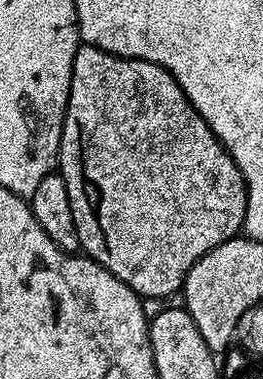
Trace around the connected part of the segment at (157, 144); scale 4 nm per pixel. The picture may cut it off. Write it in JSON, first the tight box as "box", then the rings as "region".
{"box":[57,45,246,300],"region":[[[85,45],[79,46],[72,61],[70,96],[66,106],[66,120],[62,122],[62,140],[58,150],[57,166],[62,180],[68,185],[68,201],[72,205],[72,217],[76,221],[76,233],[81,250],[95,259],[104,269],[111,271],[124,285],[128,285],[143,300],[166,299],[183,290],[186,274],[216,245],[235,238],[246,226],[246,182],[232,157],[223,149],[222,142],[208,129],[204,117],[188,101],[180,85],[160,65],[143,59],[125,59]]]}

